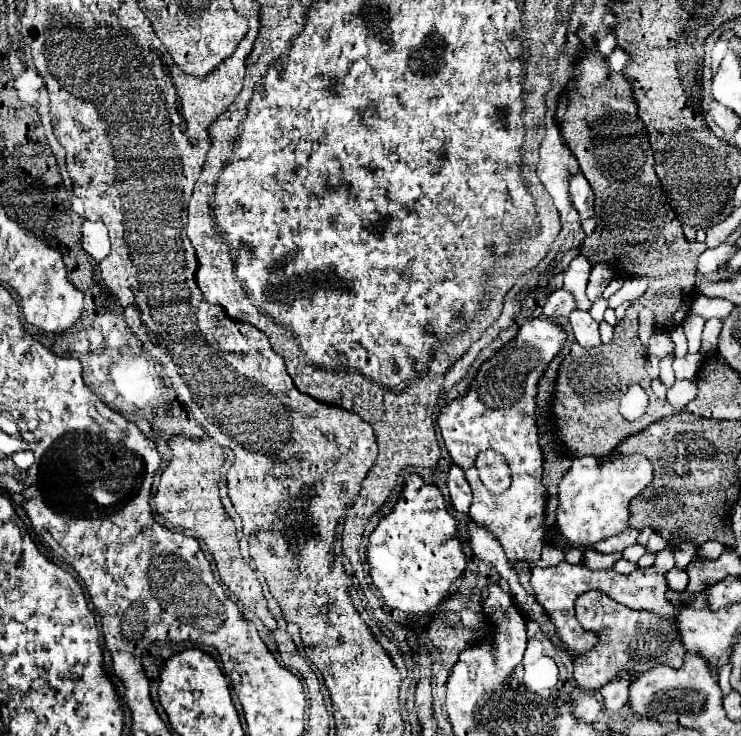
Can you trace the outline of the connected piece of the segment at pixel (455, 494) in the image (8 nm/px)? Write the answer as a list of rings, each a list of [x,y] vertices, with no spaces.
[[[452,465],[450,473],[448,473],[448,489],[450,489],[450,499],[452,499],[452,507],[456,511],[468,513],[468,507],[472,503],[472,493],[470,487],[464,479],[464,473],[460,467]]]

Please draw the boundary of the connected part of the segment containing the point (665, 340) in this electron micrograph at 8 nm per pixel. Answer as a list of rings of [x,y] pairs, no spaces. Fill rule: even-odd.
[[[654,331],[652,337],[648,339],[648,355],[664,357],[664,355],[668,355],[672,351],[674,351],[674,343],[672,343],[670,335],[662,333],[662,331]]]

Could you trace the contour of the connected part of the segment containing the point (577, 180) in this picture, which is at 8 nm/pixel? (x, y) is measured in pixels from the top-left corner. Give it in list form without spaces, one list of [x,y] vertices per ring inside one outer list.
[[[574,175],[570,179],[570,201],[574,209],[580,213],[582,227],[586,235],[592,235],[596,229],[596,219],[594,219],[594,191],[588,185],[584,175]]]

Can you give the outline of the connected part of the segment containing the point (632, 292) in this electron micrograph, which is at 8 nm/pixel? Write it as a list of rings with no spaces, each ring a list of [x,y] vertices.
[[[626,277],[622,288],[608,299],[611,309],[616,309],[623,302],[633,302],[639,299],[648,288],[645,277]]]

